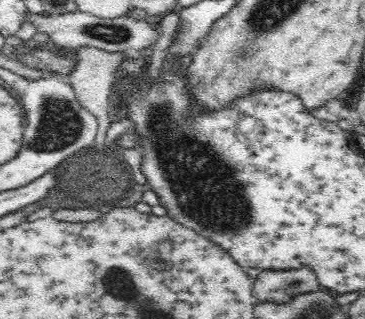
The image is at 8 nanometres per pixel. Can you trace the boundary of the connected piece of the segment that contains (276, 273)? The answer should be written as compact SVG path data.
M297 266L297 268L289 268L289 270L259 270L257 278L253 279L253 294L257 298L261 296L271 296L277 298L277 302L289 302L288 298L293 293L301 291L319 290L321 288L319 280L316 278L315 272L309 266Z

